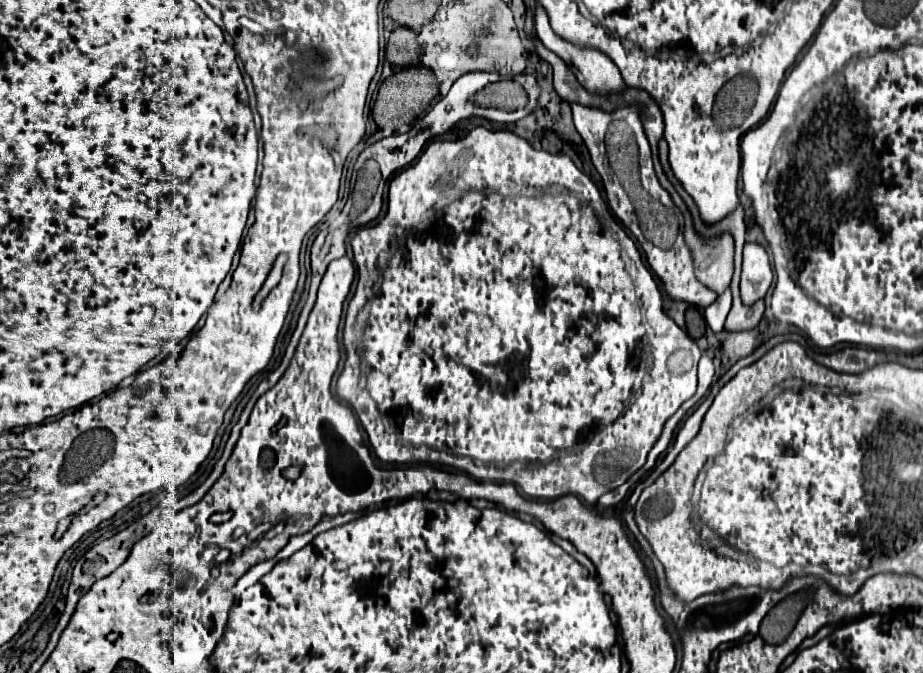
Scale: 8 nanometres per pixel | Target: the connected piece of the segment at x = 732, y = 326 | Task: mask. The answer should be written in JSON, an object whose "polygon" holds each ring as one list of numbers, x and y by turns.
{"polygon":[[740,270,734,272,732,276,732,284,730,284,730,290,732,290,732,296,734,296,734,302,732,302,732,310,726,318,726,326,724,330,728,332,742,332,742,330,752,330,758,326,762,314,764,314,764,300,758,300,754,306,744,306,742,300,740,300,740,290,738,290,738,282,740,282]]}

